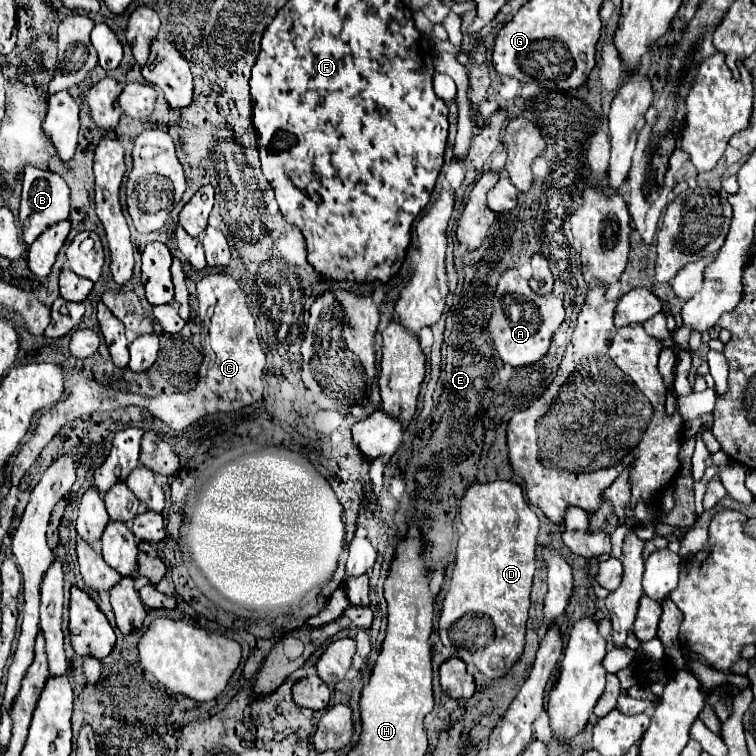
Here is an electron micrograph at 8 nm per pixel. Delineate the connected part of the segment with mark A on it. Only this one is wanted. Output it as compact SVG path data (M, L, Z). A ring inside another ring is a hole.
M542 255L532 257L532 279L528 281L520 277L518 269L508 269L498 281L498 289L494 293L494 313L488 323L488 329L494 337L496 351L500 359L512 367L524 367L540 361L552 343L552 335L564 321L564 307L560 299L550 297L552 291L552 273L548 269L548 261ZM548 295L548 297L540 297Z

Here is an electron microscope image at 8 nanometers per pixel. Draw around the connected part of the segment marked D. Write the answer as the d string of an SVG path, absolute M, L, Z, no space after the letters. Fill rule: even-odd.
M508 481L476 483L462 497L462 525L464 533L456 547L456 567L450 581L450 591L442 603L440 641L464 663L474 663L486 677L502 677L516 663L524 649L524 633L530 607L530 587L536 569L536 537L538 517L526 503L520 485Z

